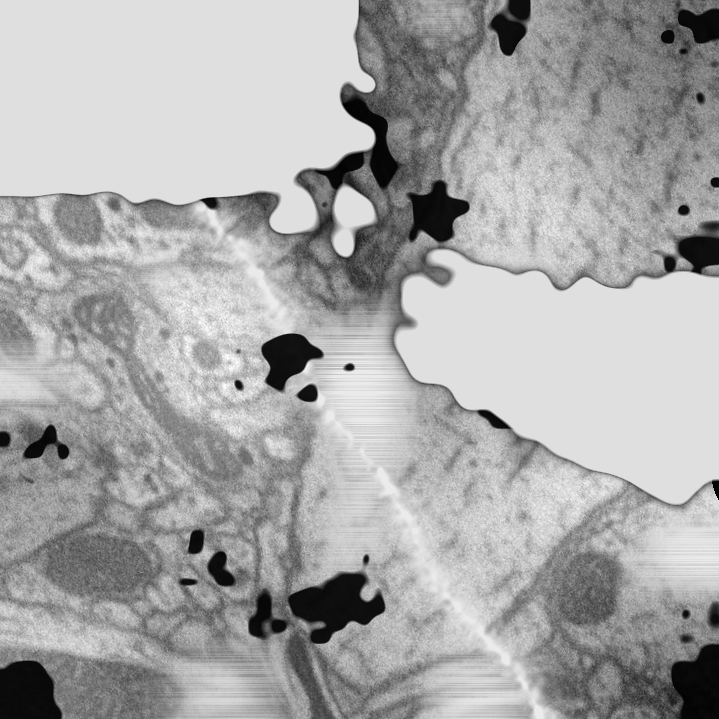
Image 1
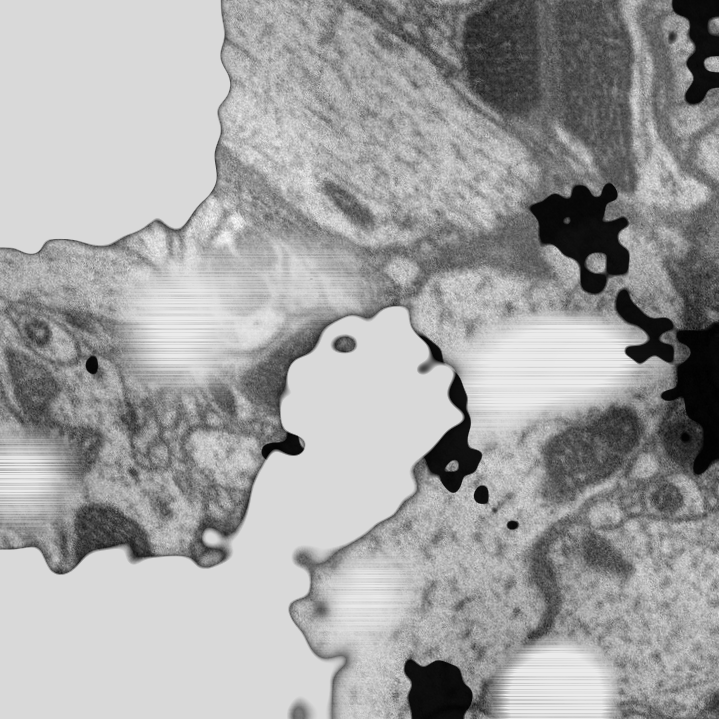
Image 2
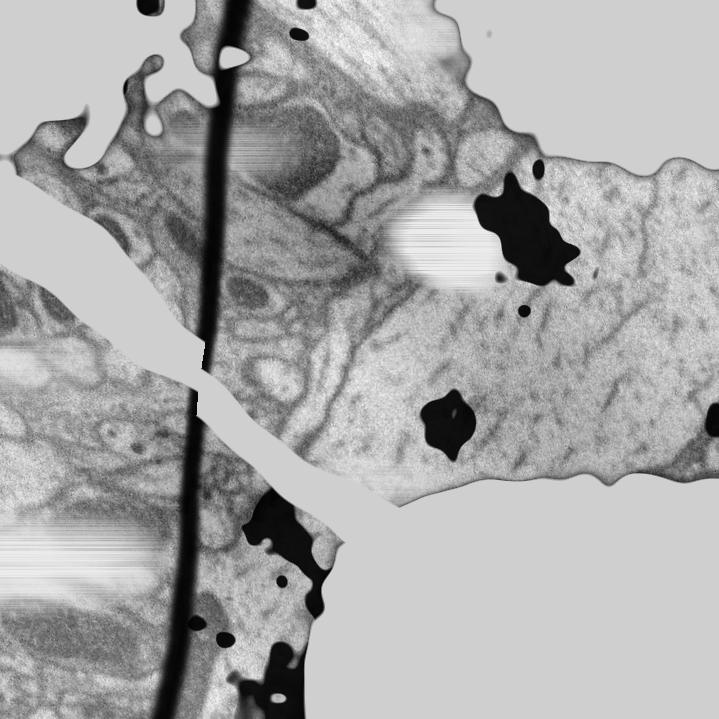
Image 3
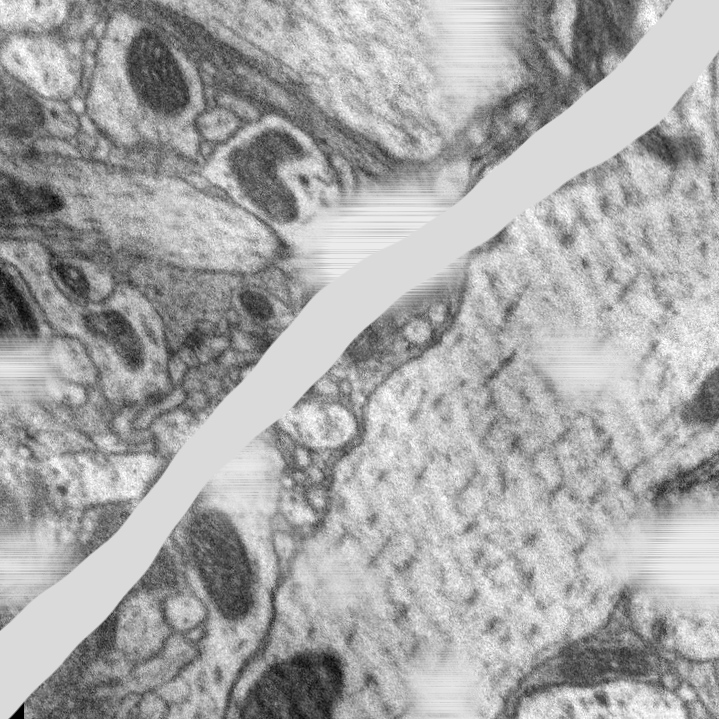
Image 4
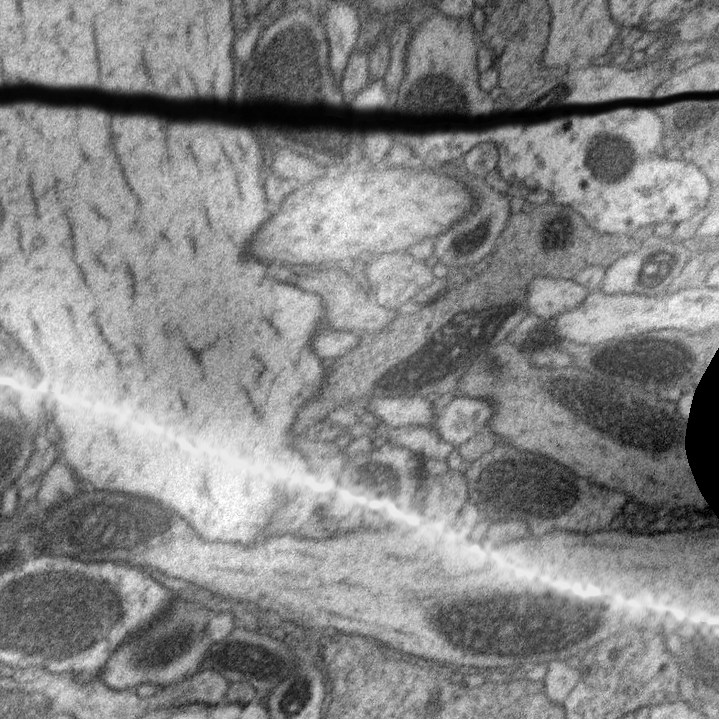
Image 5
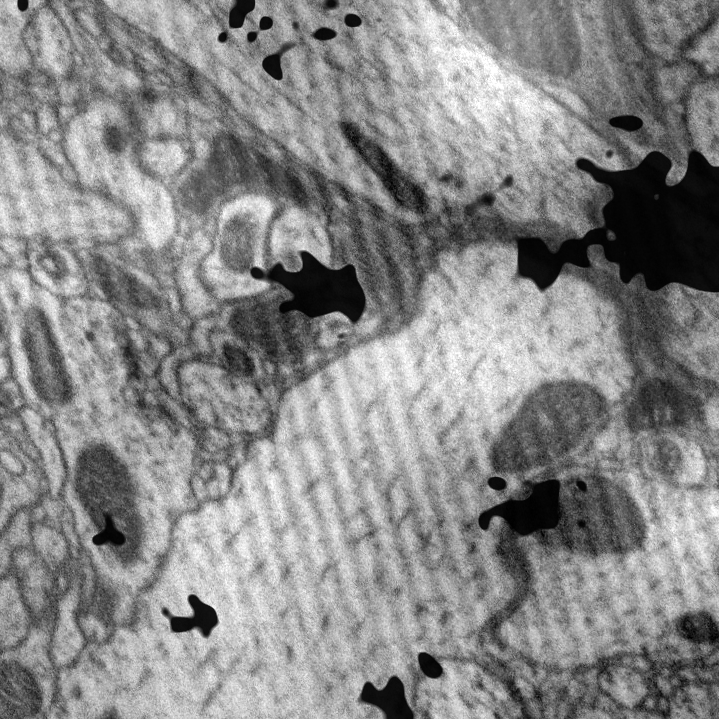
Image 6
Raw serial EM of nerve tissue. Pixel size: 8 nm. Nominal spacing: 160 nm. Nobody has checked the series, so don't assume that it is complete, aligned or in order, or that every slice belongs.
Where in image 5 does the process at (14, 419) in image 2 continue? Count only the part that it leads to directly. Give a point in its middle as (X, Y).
(544, 299)

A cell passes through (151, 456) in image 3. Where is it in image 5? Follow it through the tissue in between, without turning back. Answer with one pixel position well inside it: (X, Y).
(463, 417)

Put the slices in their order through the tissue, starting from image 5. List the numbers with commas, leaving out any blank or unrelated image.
5, 1, 3, 4, 2, 6

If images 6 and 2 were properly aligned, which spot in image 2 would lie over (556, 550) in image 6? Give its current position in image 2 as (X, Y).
(560, 605)

